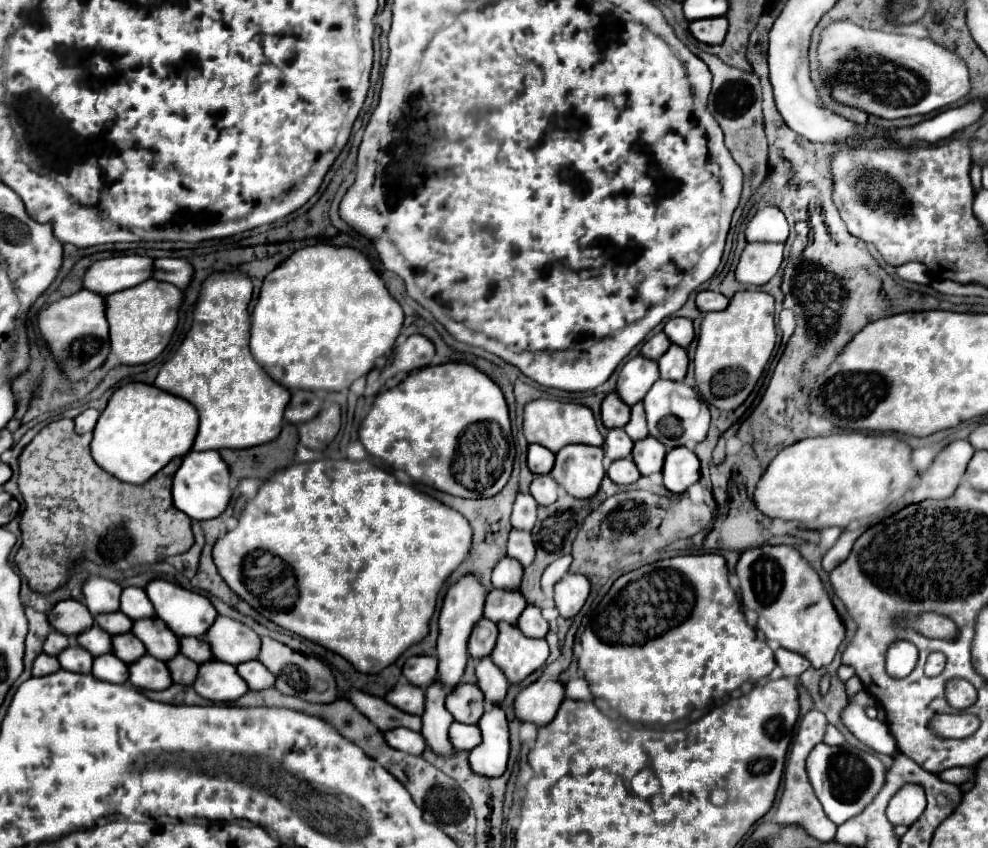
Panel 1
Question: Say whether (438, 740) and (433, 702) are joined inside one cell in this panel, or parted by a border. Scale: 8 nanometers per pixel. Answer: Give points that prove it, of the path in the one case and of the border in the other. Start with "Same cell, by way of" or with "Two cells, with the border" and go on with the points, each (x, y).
Same cell, by way of (437, 721)

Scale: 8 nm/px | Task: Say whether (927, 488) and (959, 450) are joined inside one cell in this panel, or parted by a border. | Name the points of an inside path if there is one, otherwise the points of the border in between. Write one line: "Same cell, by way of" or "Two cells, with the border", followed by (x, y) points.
Same cell, by way of (947, 470)

